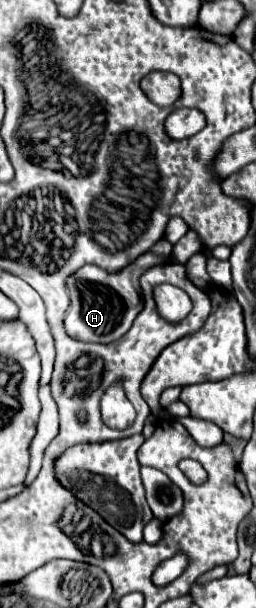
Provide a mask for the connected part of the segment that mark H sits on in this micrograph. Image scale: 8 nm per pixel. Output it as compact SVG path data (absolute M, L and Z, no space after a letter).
M155 253L141 255L135 263L127 265L119 273L107 273L105 269L99 269L95 265L81 267L75 275L69 277L67 289L71 295L71 307L65 317L65 331L69 337L79 341L91 341L91 343L111 343L125 335L125 331L131 327L133 319L143 309L143 295L139 277L155 267L165 263L167 259Z

